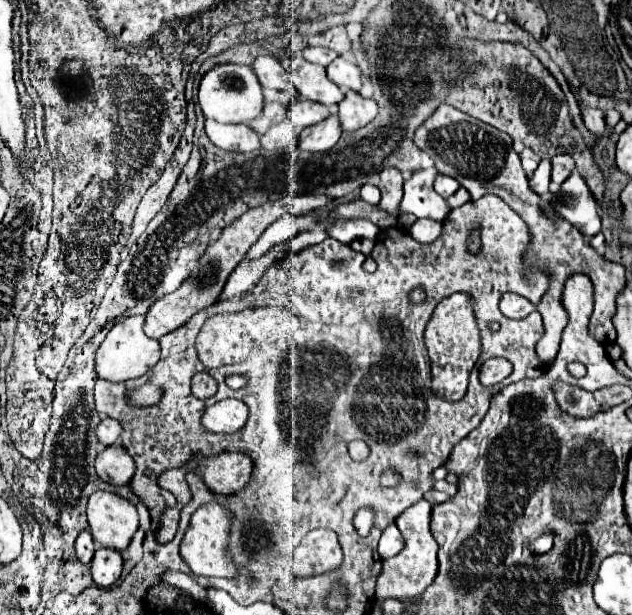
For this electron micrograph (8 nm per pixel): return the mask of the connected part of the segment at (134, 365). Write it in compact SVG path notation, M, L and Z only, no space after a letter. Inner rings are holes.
M132 315L126 317L124 321L116 323L110 333L106 335L106 339L102 341L102 345L96 351L96 377L98 379L106 379L106 381L128 381L128 379L136 379L140 375L144 375L146 371L150 371L158 359L160 359L160 345L156 339L148 337L142 331L144 325L144 317L142 315Z

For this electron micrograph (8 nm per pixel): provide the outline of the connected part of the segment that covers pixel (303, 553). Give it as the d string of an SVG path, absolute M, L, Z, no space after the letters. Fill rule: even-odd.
M330 529L310 531L292 555L292 573L296 577L322 575L342 565L342 547Z

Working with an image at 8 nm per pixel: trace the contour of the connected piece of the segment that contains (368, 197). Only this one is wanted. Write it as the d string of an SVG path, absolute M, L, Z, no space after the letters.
M364 185L364 187L360 189L360 199L376 205L376 203L380 201L380 189L378 189L376 185Z

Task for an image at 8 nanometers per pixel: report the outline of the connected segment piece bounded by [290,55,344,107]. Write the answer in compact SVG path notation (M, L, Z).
M302 55L292 57L292 83L300 91L302 99L318 101L322 105L338 105L344 99L344 93L326 77L326 69L322 65L314 65L304 61Z

